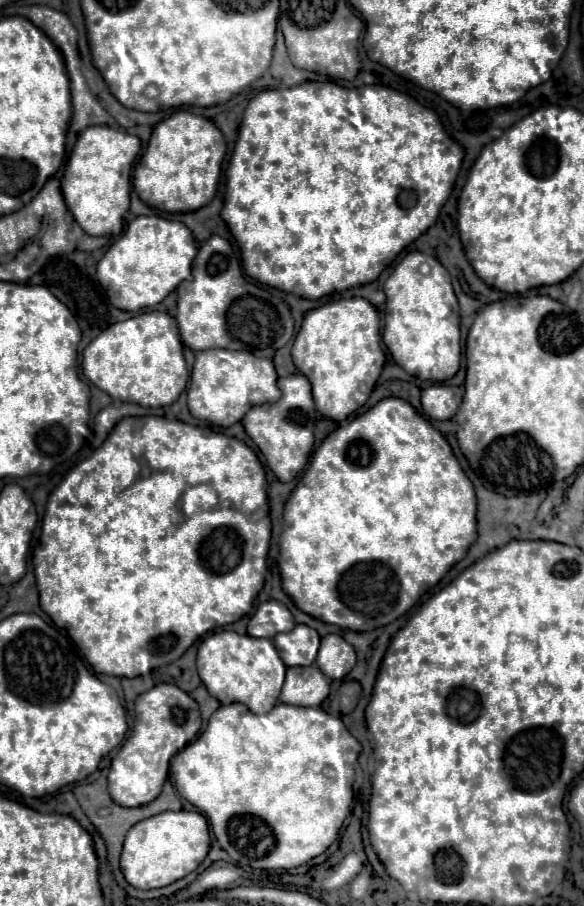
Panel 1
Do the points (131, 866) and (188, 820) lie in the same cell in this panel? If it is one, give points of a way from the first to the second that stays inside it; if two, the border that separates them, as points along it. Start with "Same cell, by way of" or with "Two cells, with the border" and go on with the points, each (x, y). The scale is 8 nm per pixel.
Same cell, by way of (187, 831)

